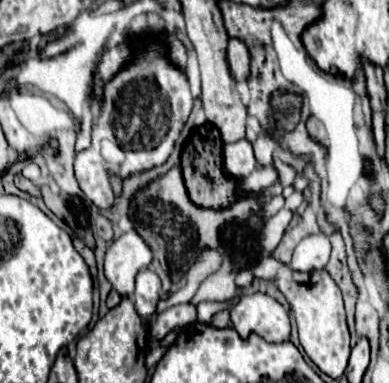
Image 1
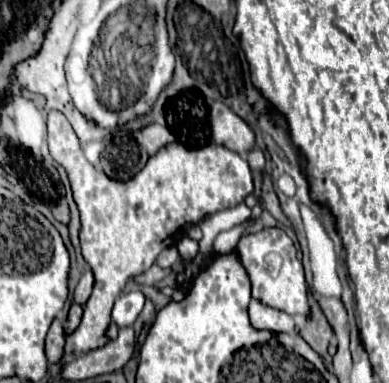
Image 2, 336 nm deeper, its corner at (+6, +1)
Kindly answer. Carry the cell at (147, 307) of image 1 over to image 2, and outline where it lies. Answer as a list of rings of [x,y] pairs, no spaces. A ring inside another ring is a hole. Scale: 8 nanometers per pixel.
[[[140,290],[122,294],[112,310],[112,320],[122,328],[122,326],[132,326],[138,318],[138,314],[144,308],[144,294]]]

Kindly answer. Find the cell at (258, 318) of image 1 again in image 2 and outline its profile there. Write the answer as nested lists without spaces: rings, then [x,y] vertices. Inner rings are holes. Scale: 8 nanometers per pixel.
[[[252,300],[248,306],[248,314],[250,314],[250,324],[256,330],[270,330],[274,334],[280,332],[294,332],[294,318],[282,310],[270,308],[266,304],[262,304],[260,300]]]

